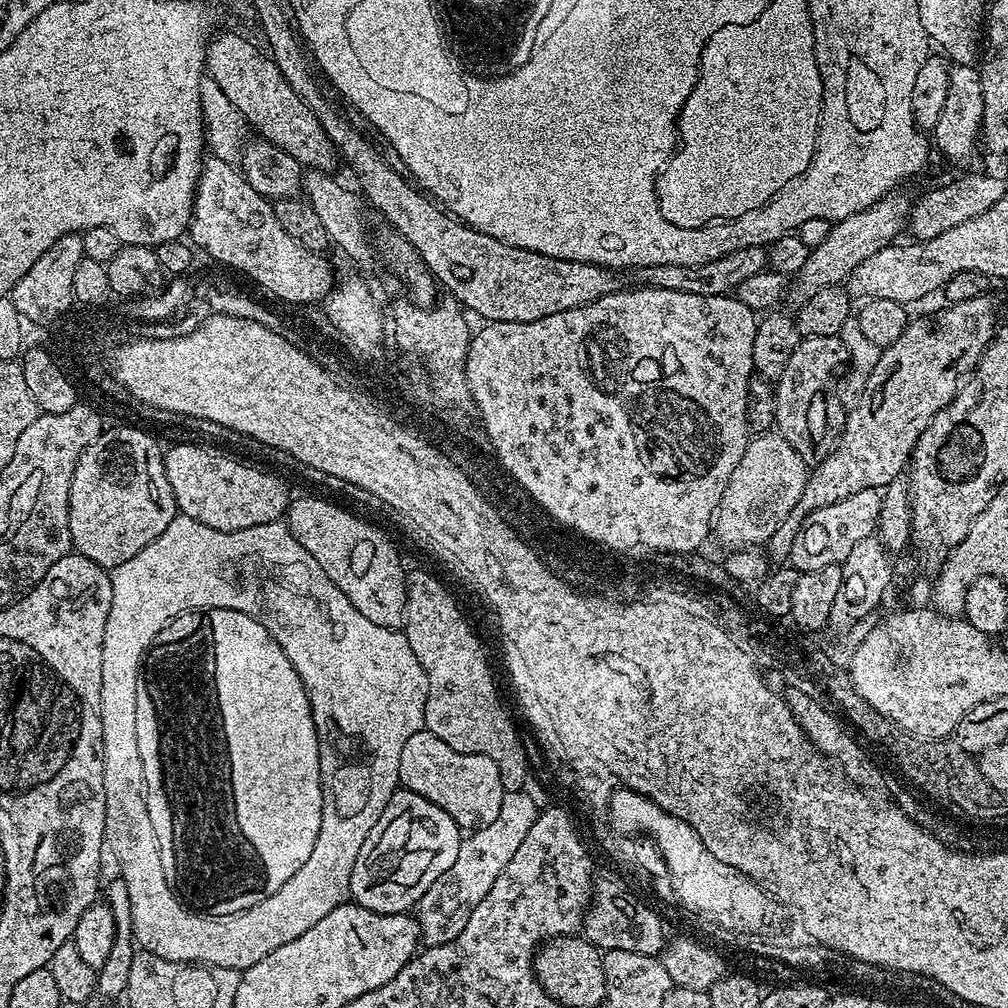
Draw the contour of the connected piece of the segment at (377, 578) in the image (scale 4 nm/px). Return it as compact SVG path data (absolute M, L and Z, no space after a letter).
M316 496L293 499L288 506L286 523L294 538L298 538L298 542L302 542L302 546L306 546L310 554L314 554L318 566L326 570L326 578L330 578L330 582L334 582L334 586L338 586L338 590L342 590L342 594L350 598L354 610L358 610L362 618L368 618L370 622L374 622L374 626L382 628L399 629L403 625L406 568L400 565L400 556L396 553L395 546L374 525L367 524L362 517L355 516L328 500L319 500Z

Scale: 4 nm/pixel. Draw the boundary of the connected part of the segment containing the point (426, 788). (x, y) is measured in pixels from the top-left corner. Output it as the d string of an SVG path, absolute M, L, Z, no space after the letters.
M423 728L402 746L398 772L403 787L445 810L462 830L488 826L498 818L505 791L501 771L492 758L462 754Z

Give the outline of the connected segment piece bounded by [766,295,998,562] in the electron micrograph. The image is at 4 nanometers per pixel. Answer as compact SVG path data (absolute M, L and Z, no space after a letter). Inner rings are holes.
M991 295L970 298L970 302L944 306L937 316L928 316L925 320L909 319L906 330L902 330L902 334L890 347L881 351L878 366L874 366L864 391L855 401L856 409L853 412L851 409L844 417L844 429L835 450L809 471L802 498L798 498L794 510L786 514L786 522L782 522L782 526L778 526L774 534L770 534L766 545L769 561L784 562L789 559L794 538L800 533L804 520L814 510L830 506L842 498L850 498L850 494L858 494L858 490L883 490L890 482L894 482L894 478L905 475L918 438L926 430L926 426L930 426L932 419L956 397L965 377L975 372L976 365L980 363L996 334L998 319L996 320L996 304L992 299Z

